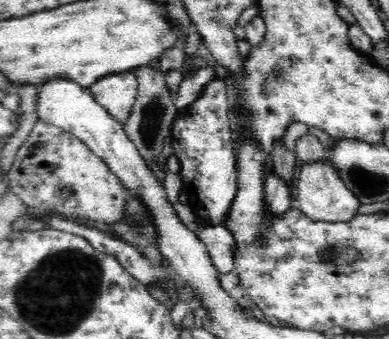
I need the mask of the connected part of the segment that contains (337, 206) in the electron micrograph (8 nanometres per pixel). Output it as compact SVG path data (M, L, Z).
M327 160L316 163L299 163L296 176L298 184L295 187L295 208L300 209L308 218L316 222L348 222L358 214L360 200L348 189L338 177Z

